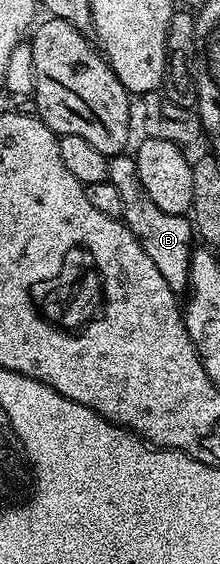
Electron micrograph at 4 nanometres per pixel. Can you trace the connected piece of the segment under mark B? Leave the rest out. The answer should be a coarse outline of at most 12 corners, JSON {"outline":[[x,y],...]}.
{"outline":[[109,159],[121,219],[173,291],[188,292],[195,228],[163,213],[137,161]]}

